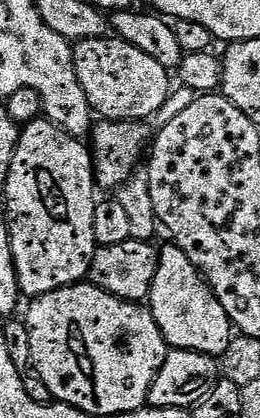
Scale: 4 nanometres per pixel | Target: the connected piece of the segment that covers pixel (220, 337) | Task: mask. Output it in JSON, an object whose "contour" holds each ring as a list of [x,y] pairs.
{"contour":[[[173,244],[159,249],[157,272],[150,285],[148,309],[167,345],[173,349],[196,351],[218,358],[234,337],[230,318],[216,300],[206,279],[188,260],[187,254]]]}

